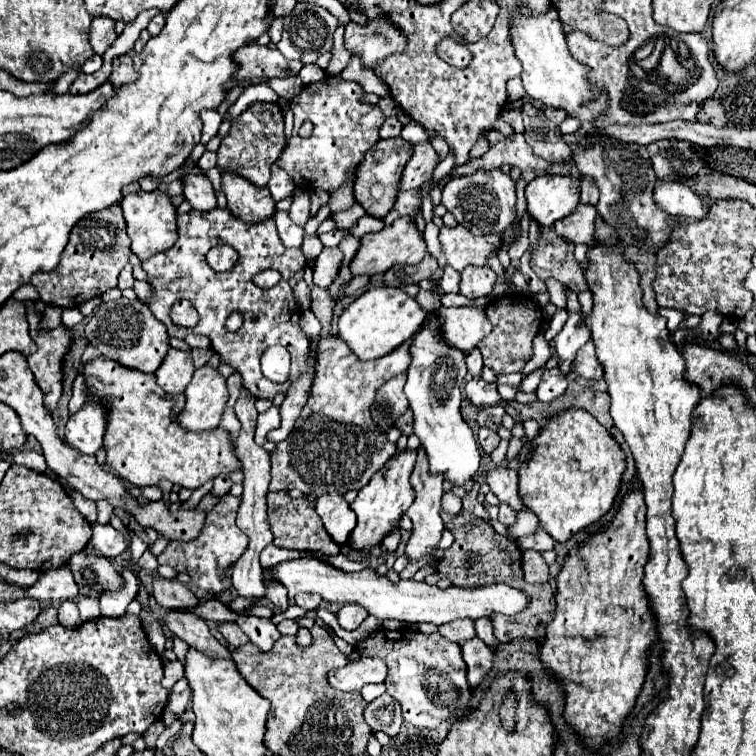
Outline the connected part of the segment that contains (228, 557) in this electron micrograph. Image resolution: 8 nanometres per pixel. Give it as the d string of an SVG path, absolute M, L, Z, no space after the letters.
M226 495L224 499L220 499L218 505L214 505L214 511L208 513L208 521L206 521L200 537L190 543L176 543L176 541L168 543L168 547L158 557L158 563L170 565L176 571L190 573L192 583L196 583L198 587L202 587L206 591L214 591L214 593L234 591L234 587L230 587L230 581L226 577L226 569L242 557L242 553L246 551L246 543L248 543L246 535L236 527L238 505L240 505L240 499L234 495Z

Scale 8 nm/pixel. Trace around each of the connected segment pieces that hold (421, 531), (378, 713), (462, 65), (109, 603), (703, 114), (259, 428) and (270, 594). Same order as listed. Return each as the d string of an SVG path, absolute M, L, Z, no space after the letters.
M422 447L418 449L418 459L416 459L416 467L412 471L412 479L410 479L414 491L416 491L416 499L414 503L410 505L410 509L406 511L406 515L412 519L414 523L414 529L412 529L412 537L406 545L406 555L410 557L410 563L418 561L420 557L426 557L426 555L432 555L434 553L434 547L436 543L440 541L440 535L444 531L444 523L440 519L440 497L444 495L444 489L442 489L442 475L430 475L430 467L426 463L426 451L422 451Z
M384 693L366 705L364 719L372 727L372 731L382 731L392 737L400 731L402 711L398 707L398 701L392 699L388 693Z
M452 37L442 39L442 43L438 45L438 55L440 55L440 59L444 59L454 69L466 69L472 61L472 55L466 49L466 45L454 41Z
M126 567L122 571L122 577L126 581L126 585L120 591L112 591L112 593L104 593L100 595L100 609L104 617L122 617L126 613L126 607L130 601L136 599L140 583L136 579L136 575Z
M718 99L706 101L706 105L700 111L700 119L702 119L702 123L710 123L714 127L726 127L728 125L726 109L722 107L722 103L718 103Z
M270 407L266 413L258 415L258 425L256 425L256 443L264 445L266 443L266 435L268 431L276 429L280 425L280 415L278 415L278 407Z
M270 583L270 587L266 587L264 597L276 607L276 611L286 611L288 609L288 595L286 595L286 589L282 589L280 583Z

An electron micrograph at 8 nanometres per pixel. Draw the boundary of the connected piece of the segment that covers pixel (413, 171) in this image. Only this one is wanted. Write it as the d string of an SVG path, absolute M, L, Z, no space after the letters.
M428 141L426 143L414 143L412 145L412 157L406 163L398 191L418 189L424 181L430 179L436 163L438 163L438 155Z

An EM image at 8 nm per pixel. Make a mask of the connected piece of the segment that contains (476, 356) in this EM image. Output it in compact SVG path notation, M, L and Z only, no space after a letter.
M474 347L474 351L470 351L470 355L466 355L466 365L468 365L468 371L474 377L480 377L480 371L482 371L484 363L482 363L482 355L480 355L478 347Z

